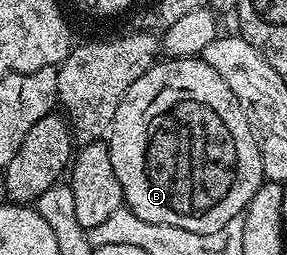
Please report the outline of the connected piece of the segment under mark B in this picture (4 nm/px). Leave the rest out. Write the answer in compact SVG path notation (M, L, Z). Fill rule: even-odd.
M174 57L172 59L158 60L152 65L131 87L127 87L127 95L119 103L119 111L115 111L113 126L107 134L107 144L111 155L111 167L115 167L115 175L119 179L119 187L123 191L124 208L130 209L139 219L147 219L147 223L163 223L171 227L183 227L183 231L195 231L199 235L207 235L211 231L219 231L231 223L231 219L242 216L251 203L252 196L265 181L263 159L259 155L257 134L250 122L249 114L239 98L227 87L223 75L215 71L200 57Z

